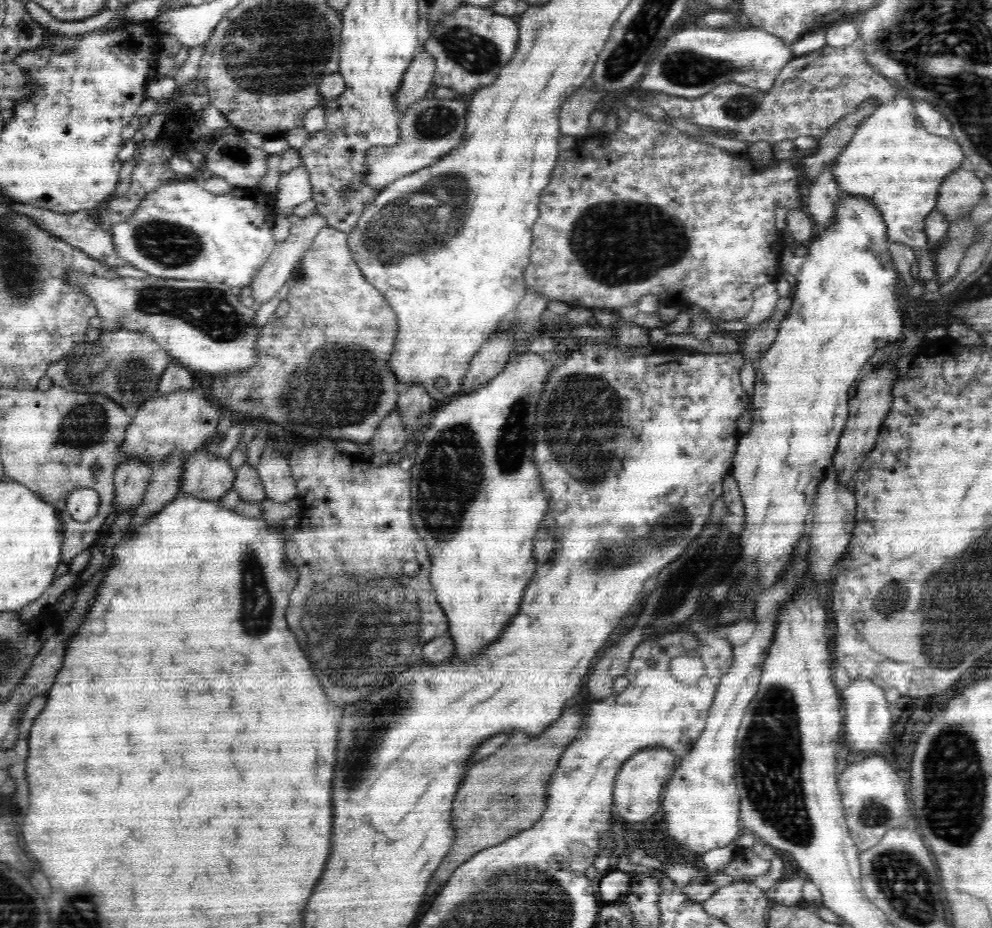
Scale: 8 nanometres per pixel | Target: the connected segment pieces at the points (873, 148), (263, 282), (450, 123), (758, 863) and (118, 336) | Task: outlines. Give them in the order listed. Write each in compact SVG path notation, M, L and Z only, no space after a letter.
M897 96L874 109L853 132L850 144L835 158L832 175L843 195L866 198L880 210L889 242L910 246L920 262L920 278L937 288L937 274L924 222L935 209L942 180L960 168L964 154L954 140L936 138L924 130L914 110L915 101Z
M289 214L287 219L292 222L290 236L282 242L278 242L275 249L270 254L268 260L260 267L260 270L256 272L252 282L249 284L252 288L251 296L254 302L268 302L271 298L274 298L280 288L284 286L284 283L291 277L292 270L298 266L300 260L302 260L305 252L312 246L312 241L316 238L321 228L324 228L327 224L327 220L317 214L308 214L301 218L295 214Z
M434 97L416 101L405 110L404 116L398 122L400 142L394 146L376 146L366 152L366 165L369 172L365 177L365 182L360 184L360 189L372 188L380 192L391 182L427 168L440 157L447 155L464 138L468 110L468 101L463 99L437 100Z
M737 848L731 861L721 868L721 871L734 879L743 876L760 877L770 870L770 861L762 858L748 848Z
M103 330L100 338L77 344L73 353L52 363L46 376L70 392L103 394L131 411L157 394L160 378L173 358L147 334L130 330Z

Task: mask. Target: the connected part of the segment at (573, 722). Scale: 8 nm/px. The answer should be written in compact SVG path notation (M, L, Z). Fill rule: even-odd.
M568 705L566 710L538 736L514 734L490 756L474 763L452 802L452 825L456 838L432 876L426 896L432 896L458 866L474 853L508 840L513 834L531 827L546 808L548 783L564 749L578 736L580 714Z

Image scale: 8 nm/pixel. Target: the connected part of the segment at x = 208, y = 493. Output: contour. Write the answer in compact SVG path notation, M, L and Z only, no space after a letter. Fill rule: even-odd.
M204 448L191 453L183 464L179 492L209 502L224 496L233 489L235 479L235 470L227 459L213 456Z

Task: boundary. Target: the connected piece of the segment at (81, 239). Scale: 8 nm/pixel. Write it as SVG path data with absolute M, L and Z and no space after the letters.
M15 202L11 206L18 214L23 214L28 218L31 218L42 230L51 232L52 236L67 242L68 244L75 246L85 252L88 256L91 256L97 261L108 264L107 266L118 267L124 265L130 265L119 258L116 254L113 242L113 235L102 230L102 227L98 225L98 219L90 215L91 210L81 210L73 213L59 213L52 212L46 209L39 209L30 206L29 204L22 204Z

